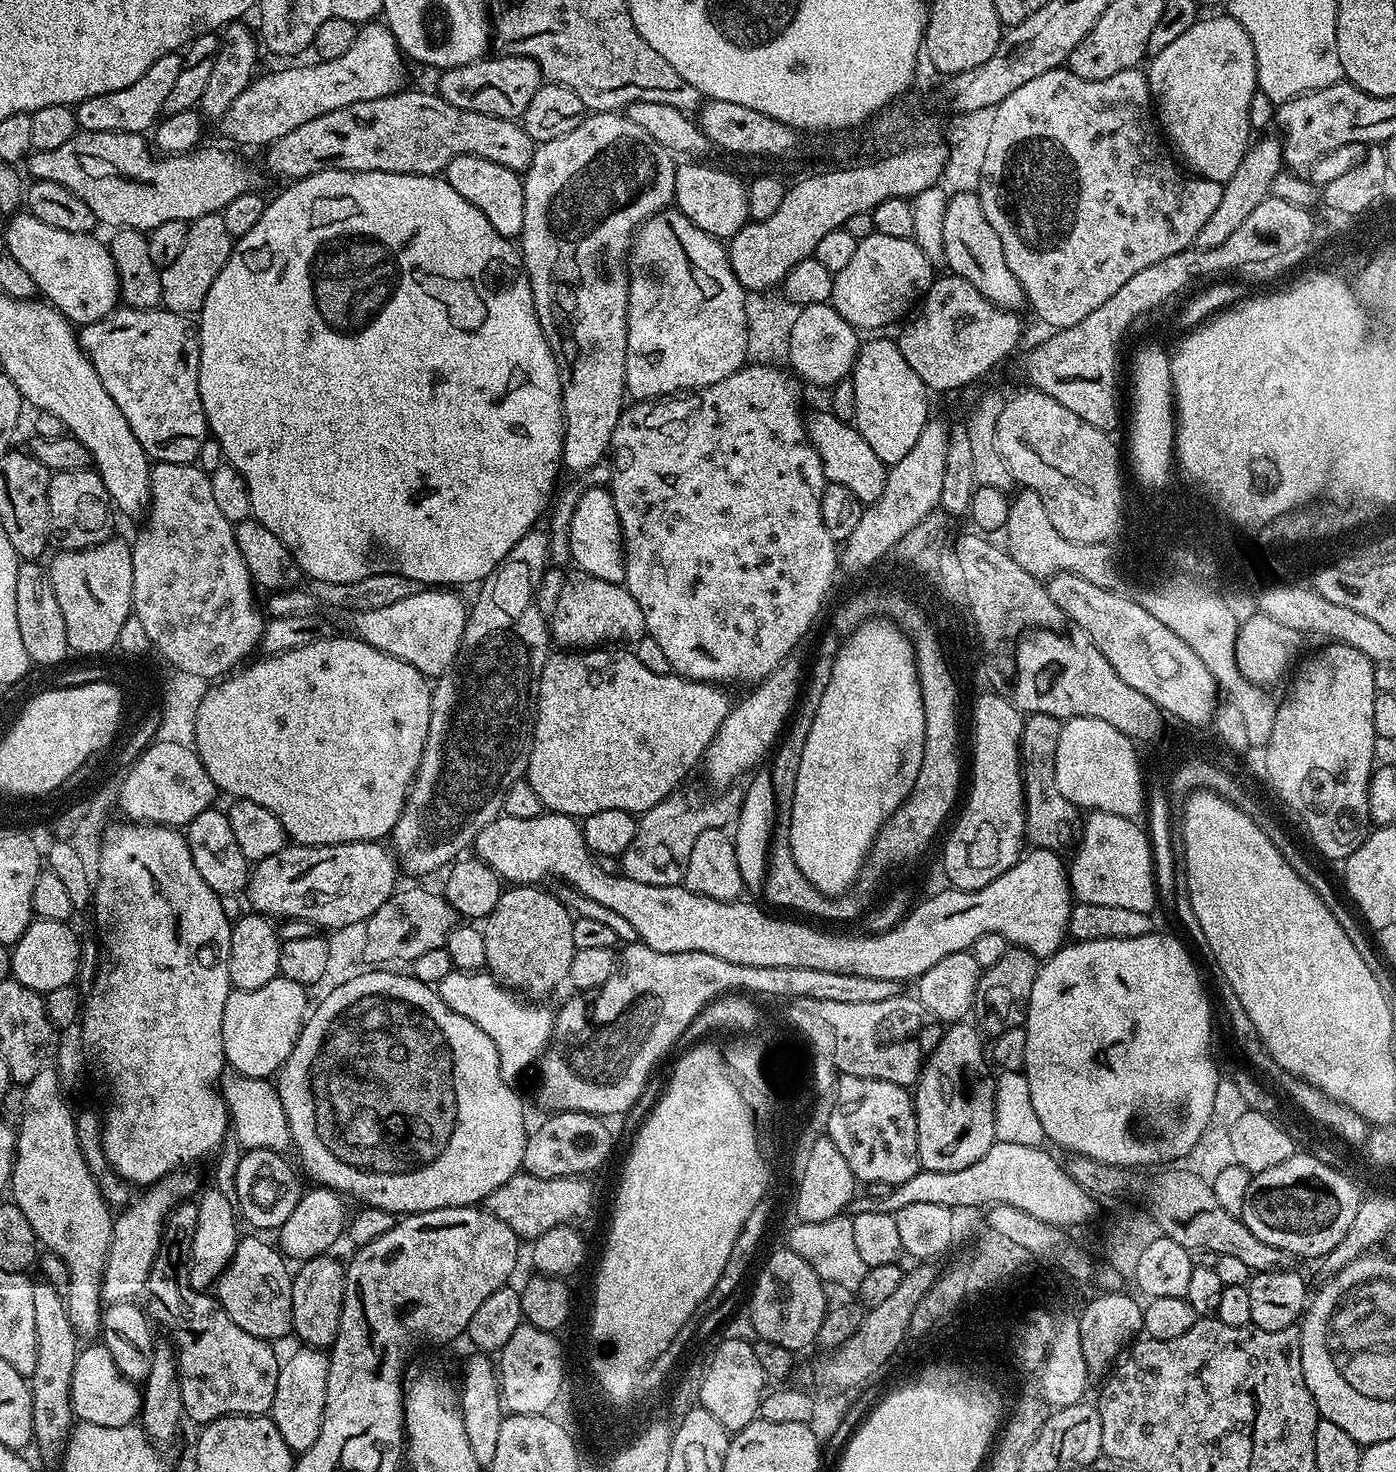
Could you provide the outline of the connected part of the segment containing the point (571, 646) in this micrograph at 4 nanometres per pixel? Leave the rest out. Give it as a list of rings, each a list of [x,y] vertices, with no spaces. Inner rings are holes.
[[[581,572],[565,577],[555,604],[555,614],[549,621],[549,633],[553,643],[566,650],[586,650],[608,640],[623,639],[635,644],[647,635],[642,610],[627,587]]]

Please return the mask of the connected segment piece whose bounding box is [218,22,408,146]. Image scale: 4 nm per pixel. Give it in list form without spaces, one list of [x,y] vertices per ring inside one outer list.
[[[368,22],[357,31],[354,43],[342,58],[321,60],[304,64],[301,68],[284,68],[281,72],[268,72],[257,75],[252,83],[234,98],[234,104],[226,114],[219,117],[220,128],[236,144],[273,144],[278,138],[290,134],[290,130],[298,130],[302,122],[310,122],[310,118],[318,118],[322,114],[330,114],[330,110],[342,110],[342,106],[350,106],[354,102],[370,102],[374,98],[386,98],[401,91],[405,87],[404,79],[408,72],[404,69],[406,57],[401,52],[394,34],[387,23]]]

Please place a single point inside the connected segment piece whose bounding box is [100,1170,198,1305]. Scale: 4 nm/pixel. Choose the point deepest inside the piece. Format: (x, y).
(136, 1234)

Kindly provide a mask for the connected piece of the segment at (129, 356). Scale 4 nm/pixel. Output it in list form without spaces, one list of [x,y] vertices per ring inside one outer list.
[[[117,307],[106,318],[90,322],[79,329],[80,348],[88,355],[88,361],[98,370],[102,386],[110,398],[122,410],[134,438],[149,458],[156,462],[191,464],[199,461],[204,439],[209,439],[208,419],[202,410],[202,398],[198,394],[198,366],[200,365],[200,333],[187,315],[169,312],[167,308]]]

